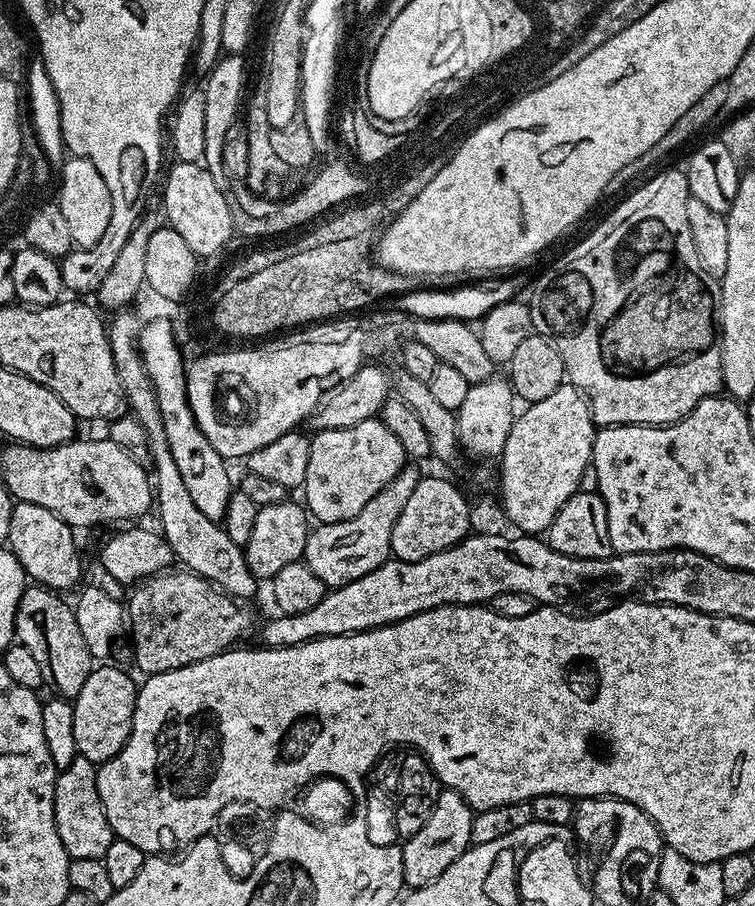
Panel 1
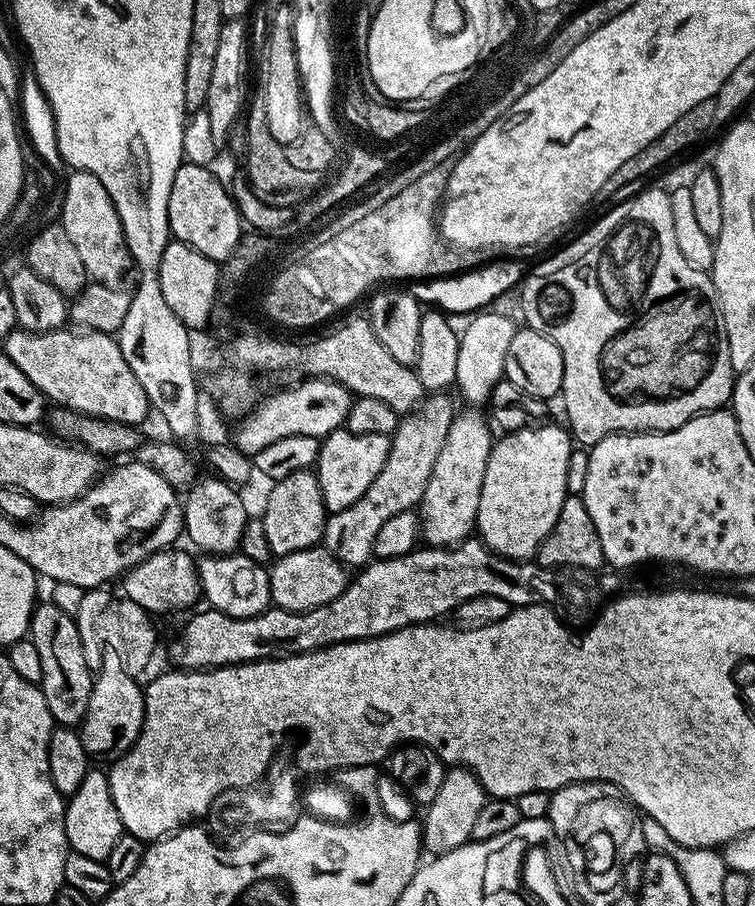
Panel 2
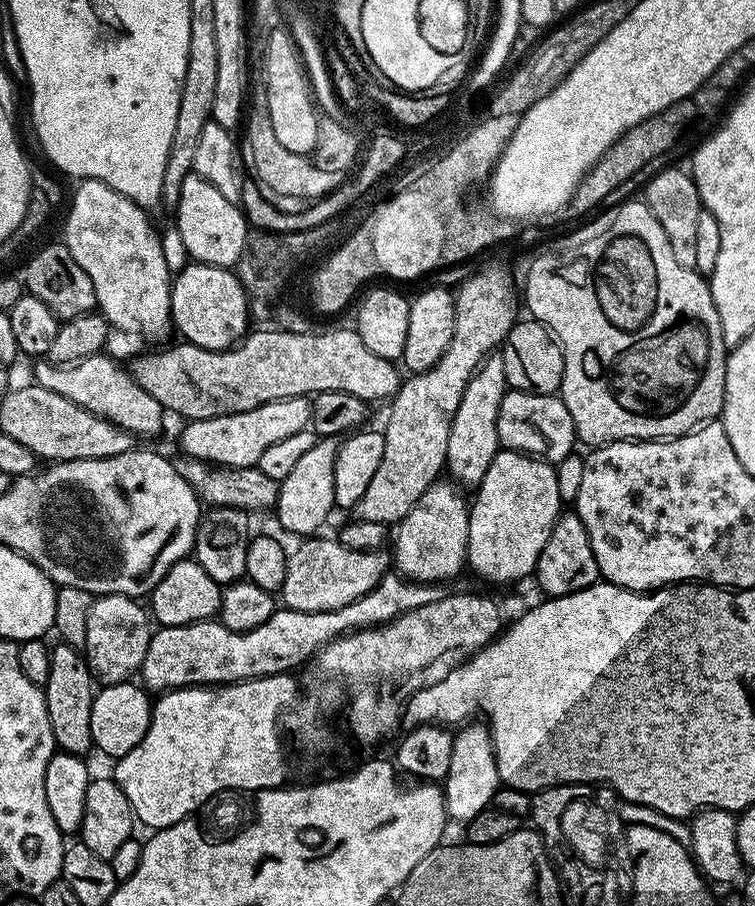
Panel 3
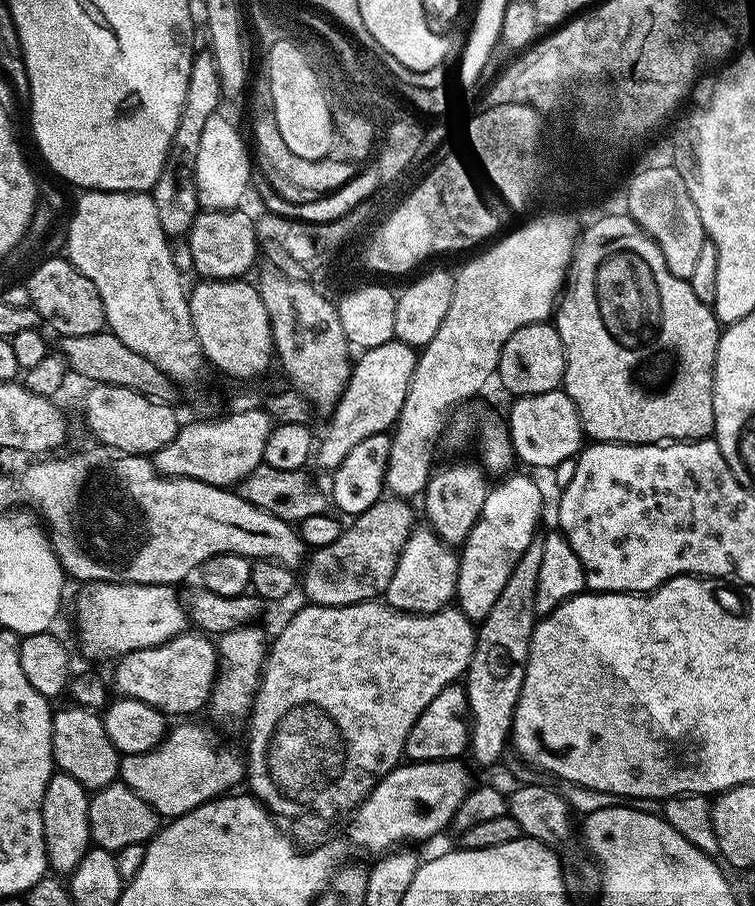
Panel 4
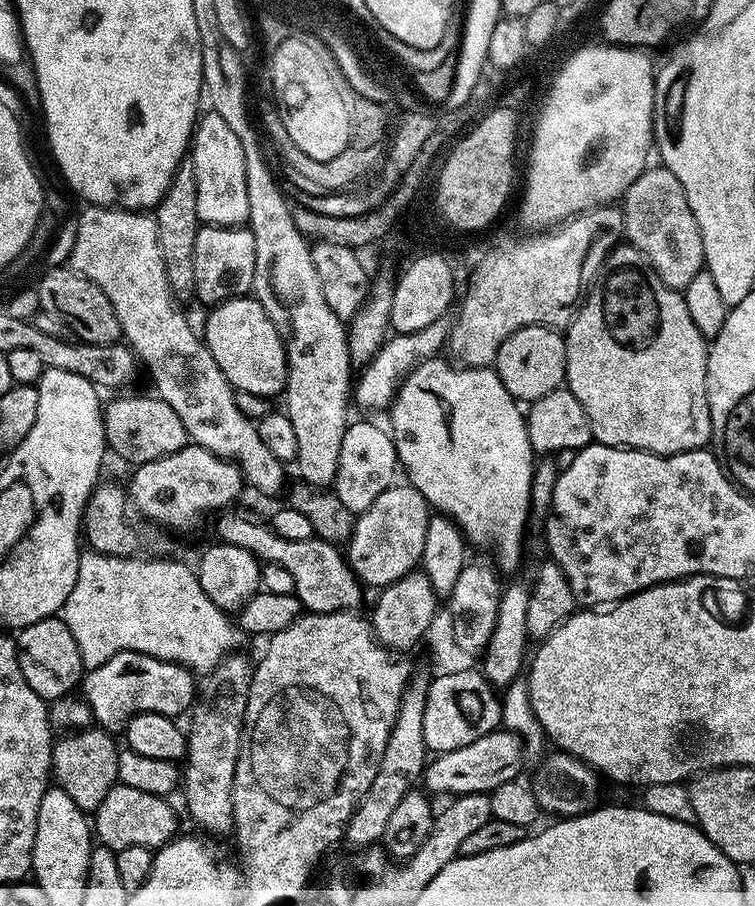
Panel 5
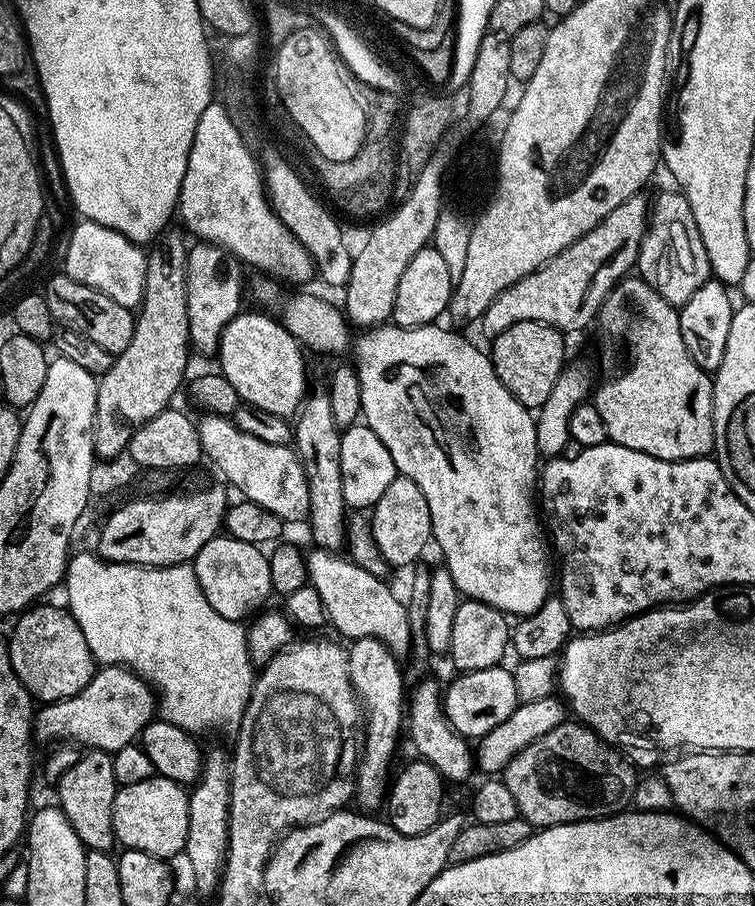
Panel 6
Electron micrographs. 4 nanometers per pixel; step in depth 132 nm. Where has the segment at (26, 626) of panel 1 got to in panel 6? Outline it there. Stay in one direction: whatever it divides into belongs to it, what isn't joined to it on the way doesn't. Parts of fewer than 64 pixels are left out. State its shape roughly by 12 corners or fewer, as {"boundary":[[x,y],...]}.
{"boundary":[[85,751],[55,785],[85,849],[116,844],[114,762]]}

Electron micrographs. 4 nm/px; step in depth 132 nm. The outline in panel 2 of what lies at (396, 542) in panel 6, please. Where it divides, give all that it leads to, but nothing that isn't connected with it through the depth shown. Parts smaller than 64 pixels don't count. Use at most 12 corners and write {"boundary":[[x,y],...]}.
{"boundary":[[322,546],[268,568],[272,604],[309,612],[346,590],[349,569]]}

